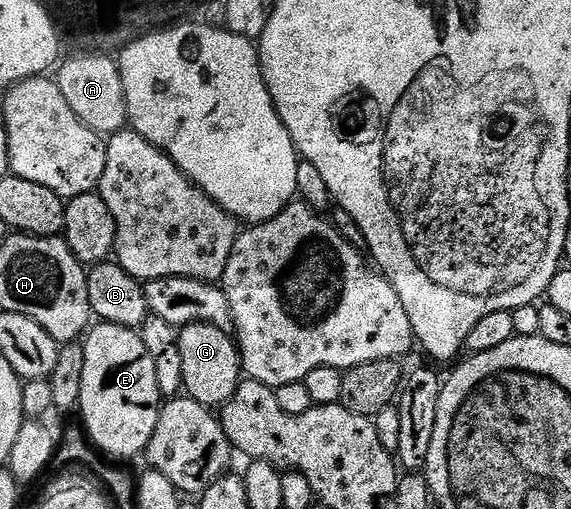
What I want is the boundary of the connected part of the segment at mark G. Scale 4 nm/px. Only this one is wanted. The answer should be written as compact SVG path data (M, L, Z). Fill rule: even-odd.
M192 322L183 324L178 328L178 341L180 342L180 359L184 365L184 382L182 387L189 399L200 402L208 409L221 409L232 398L232 394L238 389L244 379L242 370L242 355L238 353L235 337L229 331L208 322Z

